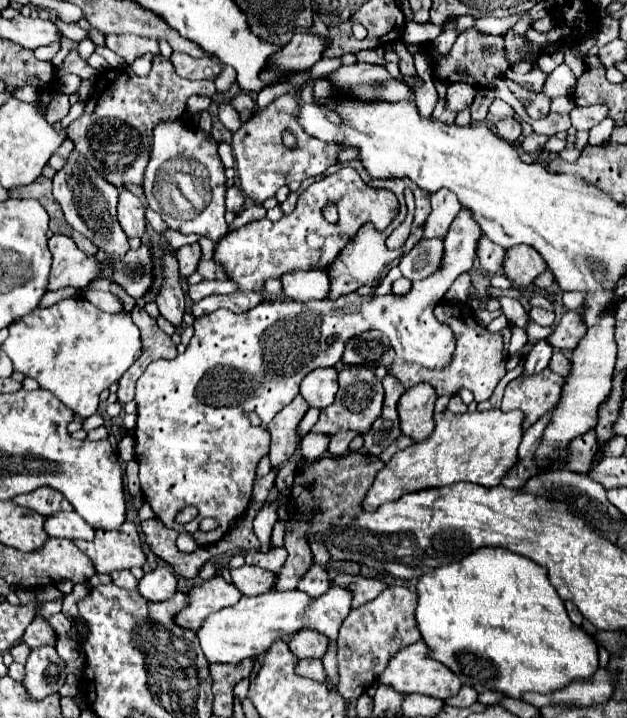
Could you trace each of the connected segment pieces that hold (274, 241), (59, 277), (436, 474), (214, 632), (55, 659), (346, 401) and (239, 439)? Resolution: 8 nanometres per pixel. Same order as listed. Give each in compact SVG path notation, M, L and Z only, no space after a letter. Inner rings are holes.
M344 166L308 186L298 196L296 210L282 216L278 222L262 218L228 232L216 246L214 262L224 268L228 280L238 284L238 290L260 292L264 290L268 278L282 278L284 274L298 270L328 270L328 266L340 256L362 224L372 222L378 230L386 230L398 216L398 208L400 204L392 190L372 188L354 168ZM326 202L334 202L338 206L340 218L334 224L322 216Z
M52 236L50 252L54 262L48 278L48 290L66 286L82 288L98 276L98 270L104 268L104 264L112 264L108 260L100 262L96 260L96 256L84 256L82 250L78 250L78 246L68 236Z
M444 410L442 414L434 414L434 420L436 420L436 428L426 442L412 444L406 450L396 452L394 458L376 474L372 490L368 490L362 502L364 510L376 510L384 502L394 502L408 492L420 492L424 488L442 488L442 486L450 486L462 480L488 486L488 488L500 486L506 474L518 462L516 450L522 440L522 424L524 424L522 410L512 410L512 412L486 410L486 412L464 412L464 414L452 414L450 410Z
M330 586L330 590L318 598L312 598L300 590L290 590L290 592L272 590L268 594L260 594L254 598L242 596L236 606L218 610L216 614L210 614L204 620L204 626L198 630L202 652L208 658L208 662L236 664L242 662L244 658L264 654L276 640L288 640L292 634L310 628L330 638L328 650L321 660L328 682L336 686L338 630L352 608L352 598L354 594L346 586Z
M42 646L30 652L22 684L32 700L40 702L50 694L56 694L64 680L64 662L56 654L54 646Z
M352 366L352 368L346 368L346 370L338 372L338 384L340 384L340 390L336 394L334 404L330 404L328 408L324 408L320 412L320 420L312 426L312 432L336 434L340 430L358 430L362 434L380 416L382 398L384 398L382 382L374 376L372 368Z
M462 208L456 216L456 220L452 222L448 234L446 234L446 240L444 240L444 262L442 262L442 268L432 274L430 278L426 280L420 280L420 282L414 282L410 292L408 294L402 294L402 296L396 296L396 294L388 294L388 296L358 296L358 294L346 294L346 296L340 296L338 300L316 300L316 302L296 302L296 300L272 300L272 302L262 302L260 306L244 312L244 314L234 314L234 312L228 312L228 310L216 310L212 314L206 314L202 318L196 318L194 320L194 336L186 348L184 354L178 354L174 360L154 360L146 370L144 374L138 378L136 382L136 404L138 404L138 422L136 422L136 458L140 462L140 484L142 484L142 492L144 492L144 498L148 500L148 504L152 506L154 514L168 526L168 528L174 528L178 532L190 532L196 542L200 546L206 546L206 544L214 544L218 542L230 528L230 522L238 516L242 516L250 504L250 494L252 494L252 482L254 482L254 476L256 476L256 464L260 462L260 458L264 454L268 454L268 446L270 446L270 432L268 432L268 424L272 422L272 418L284 408L288 406L294 396L300 392L300 382L302 378L314 370L314 368L320 368L320 366L336 366L340 360L342 360L342 354L344 354L344 348L346 348L346 342L354 336L360 336L362 332L368 332L368 330L378 330L382 334L386 334L392 342L392 348L396 352L398 358L402 358L404 362L408 364L418 364L422 368L428 368L428 370L442 370L444 366L448 366L454 358L454 350L456 350L456 336L454 332L436 320L434 316L434 306L438 300L444 298L444 294L448 292L448 288L452 286L452 282L456 280L458 274L462 272L468 272L472 268L472 262L476 258L476 250L478 250L478 240L482 238L482 230L478 226L478 222L474 220L472 212L468 208ZM246 410L254 410L262 424L260 426L252 426L246 418L244 418L244 412ZM186 506L196 506L198 508L198 518L192 520L190 524L178 524L176 522L176 514L186 508ZM204 518L214 518L218 520L218 528L216 530L210 530L210 532L204 532L200 534L198 532L198 524L200 520Z

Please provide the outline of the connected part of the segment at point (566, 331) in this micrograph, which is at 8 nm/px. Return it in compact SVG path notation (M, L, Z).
M568 310L560 324L556 326L556 330L548 336L548 342L552 342L554 348L562 348L562 350L574 350L574 346L578 346L580 338L586 334L586 324L584 318L578 312Z

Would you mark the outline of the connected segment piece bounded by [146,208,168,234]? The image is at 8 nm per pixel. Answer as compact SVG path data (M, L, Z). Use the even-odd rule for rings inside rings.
M146 208L146 220L148 220L148 224L150 224L156 232L160 232L160 234L164 234L164 232L168 230L168 226L162 222L162 218L160 218L154 210L150 210L150 208Z

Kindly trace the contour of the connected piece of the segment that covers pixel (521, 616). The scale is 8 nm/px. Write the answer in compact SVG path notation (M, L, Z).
M500 548L474 550L458 564L442 566L436 574L420 578L416 592L416 626L430 646L432 658L446 664L462 684L478 692L492 690L510 698L522 698L528 692L552 694L578 678L594 676L598 670L596 640L570 620L562 598L546 578L546 570L520 554Z

